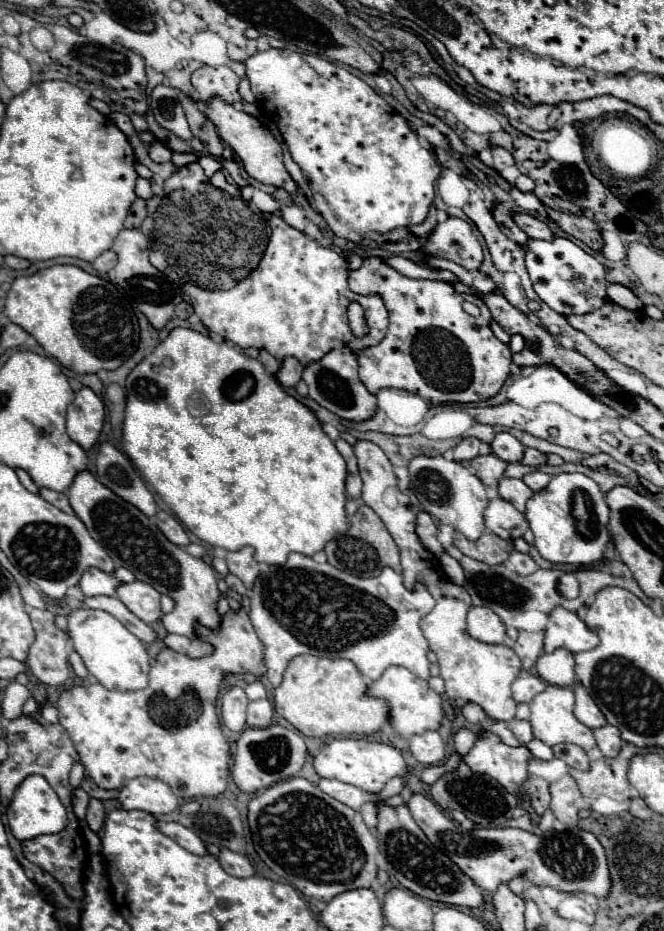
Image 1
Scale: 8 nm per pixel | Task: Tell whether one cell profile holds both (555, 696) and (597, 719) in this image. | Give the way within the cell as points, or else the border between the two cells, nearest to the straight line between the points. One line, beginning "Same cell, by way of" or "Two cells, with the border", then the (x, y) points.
Two cells, with the border (574, 693), (574, 717), (576, 717), (576, 719), (578, 719), (580, 723), (583, 723), (584, 725), (586, 725), (586, 727), (589, 727), (593, 730)

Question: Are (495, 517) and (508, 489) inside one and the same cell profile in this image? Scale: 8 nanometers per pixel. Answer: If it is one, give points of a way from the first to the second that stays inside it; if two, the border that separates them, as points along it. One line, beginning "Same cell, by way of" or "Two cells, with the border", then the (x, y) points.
Two cells, with the border (495, 494), (504, 499), (504, 501), (512, 503), (520, 513), (524, 514)

